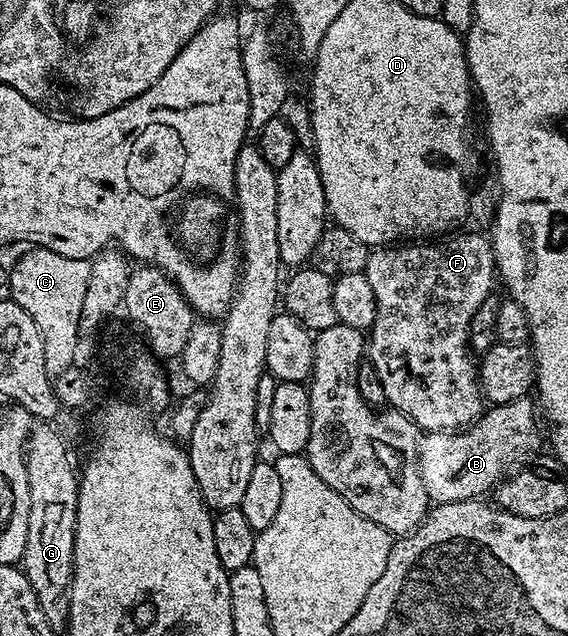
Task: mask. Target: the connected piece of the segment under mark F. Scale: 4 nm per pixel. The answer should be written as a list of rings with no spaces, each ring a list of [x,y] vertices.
[[[452,233],[447,237],[437,238],[435,241],[412,241],[407,245],[385,245],[369,250],[368,260],[363,273],[366,281],[370,281],[370,287],[374,289],[374,295],[378,300],[378,322],[370,332],[370,342],[366,347],[367,358],[374,365],[378,377],[382,381],[382,389],[386,389],[388,398],[387,406],[393,411],[400,411],[421,432],[429,431],[458,431],[475,423],[486,410],[486,400],[482,390],[482,384],[478,378],[478,363],[473,352],[469,348],[469,331],[471,318],[479,311],[482,301],[493,294],[492,279],[497,278],[496,255],[492,251],[489,236],[484,233]]]

